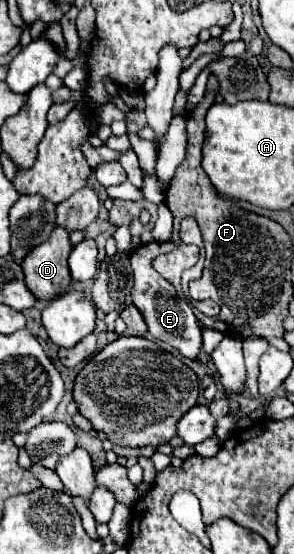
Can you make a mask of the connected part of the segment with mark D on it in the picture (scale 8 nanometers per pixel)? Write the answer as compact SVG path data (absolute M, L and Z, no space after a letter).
M56 226L46 242L36 246L24 260L24 276L30 292L40 300L52 300L64 294L72 282L68 256L72 252L70 230Z

